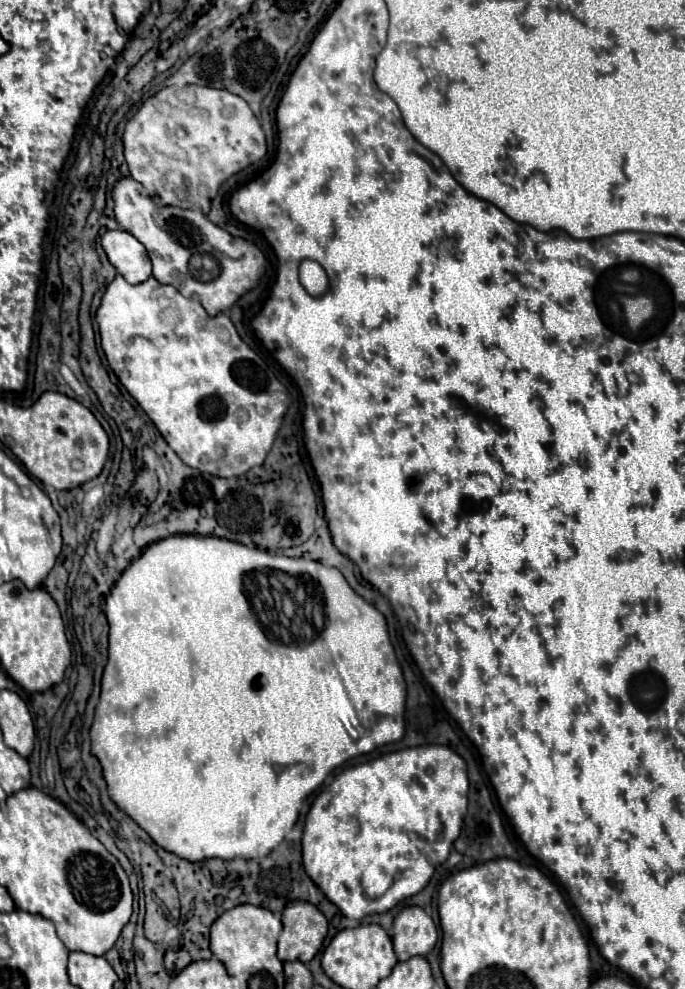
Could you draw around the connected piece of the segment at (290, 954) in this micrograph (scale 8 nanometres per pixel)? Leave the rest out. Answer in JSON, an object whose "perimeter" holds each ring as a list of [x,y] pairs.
{"perimeter":[[[287,903],[287,907],[283,909],[281,915],[281,923],[283,923],[283,931],[279,935],[279,945],[277,945],[277,953],[279,959],[289,959],[289,961],[303,961],[309,963],[315,953],[319,951],[325,935],[327,935],[327,919],[325,915],[313,905],[313,903]]]}

